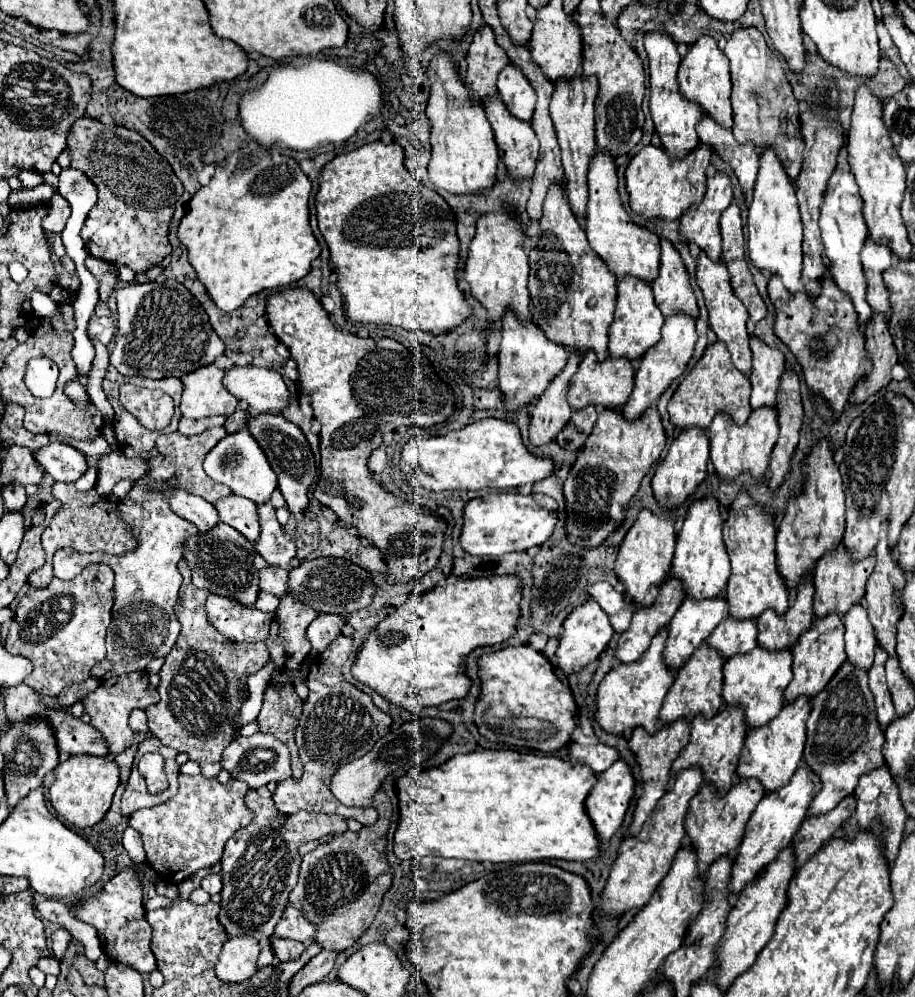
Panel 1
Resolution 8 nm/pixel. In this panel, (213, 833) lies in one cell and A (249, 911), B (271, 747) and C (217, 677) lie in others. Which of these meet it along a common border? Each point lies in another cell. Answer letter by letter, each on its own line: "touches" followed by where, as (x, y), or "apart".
A: touches (242, 828)
B: touches (242, 780)
C: touches (207, 777)

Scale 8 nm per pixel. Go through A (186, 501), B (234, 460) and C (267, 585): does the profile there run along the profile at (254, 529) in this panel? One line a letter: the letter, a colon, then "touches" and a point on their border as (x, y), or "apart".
A: touches (217, 512)
B: touches (246, 497)
C: apart

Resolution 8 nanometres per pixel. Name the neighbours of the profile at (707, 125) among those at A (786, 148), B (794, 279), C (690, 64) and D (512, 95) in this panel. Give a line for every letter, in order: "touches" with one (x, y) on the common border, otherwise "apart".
A: touches (744, 142)
B: touches (756, 172)
C: touches (716, 119)
D: apart

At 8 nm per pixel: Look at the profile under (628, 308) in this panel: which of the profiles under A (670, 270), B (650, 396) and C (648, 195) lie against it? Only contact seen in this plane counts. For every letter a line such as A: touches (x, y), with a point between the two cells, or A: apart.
A: touches (656, 300)
B: touches (655, 343)
C: apart

